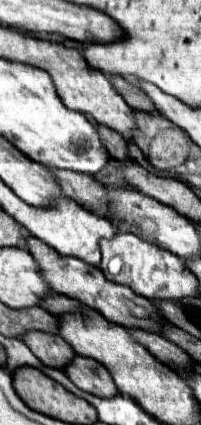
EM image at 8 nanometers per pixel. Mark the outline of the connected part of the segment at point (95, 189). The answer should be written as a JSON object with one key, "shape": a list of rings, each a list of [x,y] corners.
{"shape":[[[53,170],[53,174],[67,198],[73,198],[75,202],[79,202],[81,206],[89,208],[91,212],[95,212],[99,216],[107,214],[109,198],[107,198],[103,186],[93,176],[77,174],[73,170]]]}

